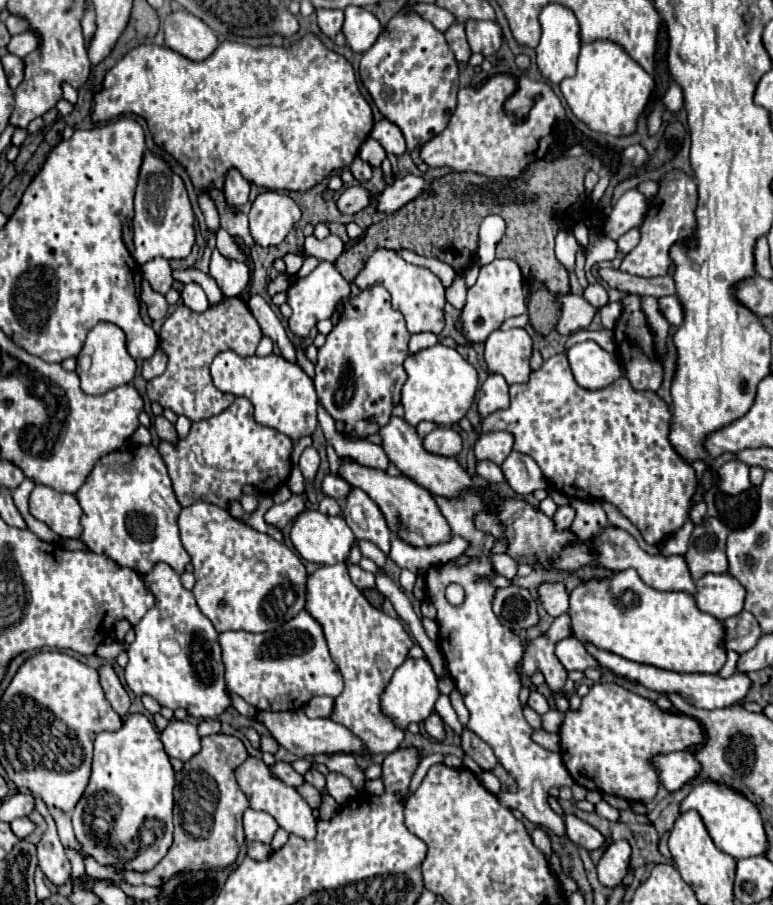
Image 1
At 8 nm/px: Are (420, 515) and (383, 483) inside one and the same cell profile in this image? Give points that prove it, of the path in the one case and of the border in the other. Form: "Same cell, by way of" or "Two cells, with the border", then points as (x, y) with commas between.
Same cell, by way of (411, 501)

